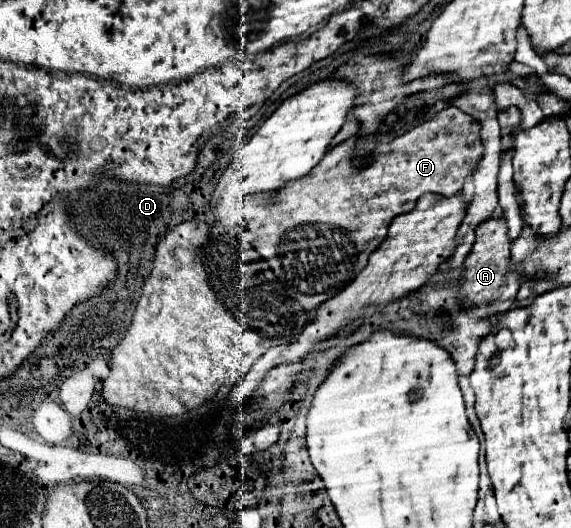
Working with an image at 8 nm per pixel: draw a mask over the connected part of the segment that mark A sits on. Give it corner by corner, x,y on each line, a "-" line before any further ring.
489,217
475,229
475,245
467,255
465,267
465,287
461,289
461,297
465,305
485,307
487,303
507,301
507,307
513,305
517,291
523,283
523,263
513,263
511,259
511,237
507,229
505,217

